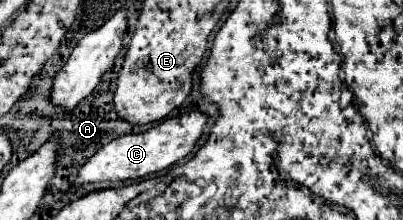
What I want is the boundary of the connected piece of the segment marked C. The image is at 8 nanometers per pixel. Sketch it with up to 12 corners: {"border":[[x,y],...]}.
{"border":[[185,112],[99,148],[75,184],[161,172],[203,136],[207,112]]}

